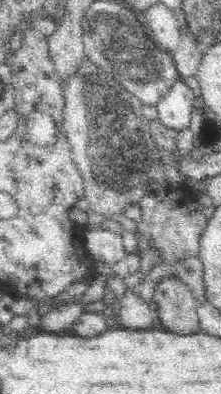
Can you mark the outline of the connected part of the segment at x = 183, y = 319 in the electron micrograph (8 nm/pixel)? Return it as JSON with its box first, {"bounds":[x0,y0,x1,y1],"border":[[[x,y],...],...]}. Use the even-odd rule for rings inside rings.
{"bounds":[153,275,199,334],"border":[[[161,275],[153,284],[153,299],[159,303],[157,316],[169,331],[179,334],[199,332],[199,318],[190,288],[174,275]]]}

